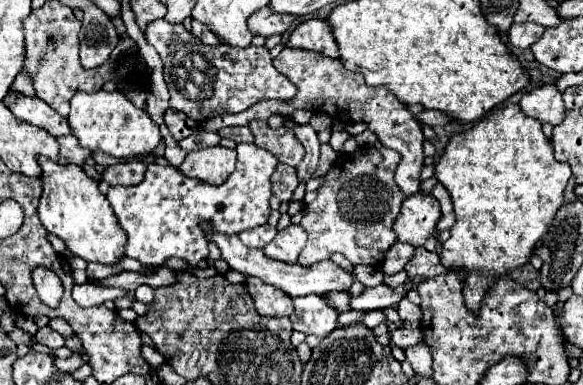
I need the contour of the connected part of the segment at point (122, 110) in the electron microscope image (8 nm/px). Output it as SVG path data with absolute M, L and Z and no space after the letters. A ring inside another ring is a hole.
M77 92L71 98L71 130L77 136L79 144L89 148L93 154L95 152L105 152L115 158L131 158L131 156L141 156L149 154L151 150L157 148L161 142L161 132L159 126L149 118L147 110L141 110L131 104L121 92Z

